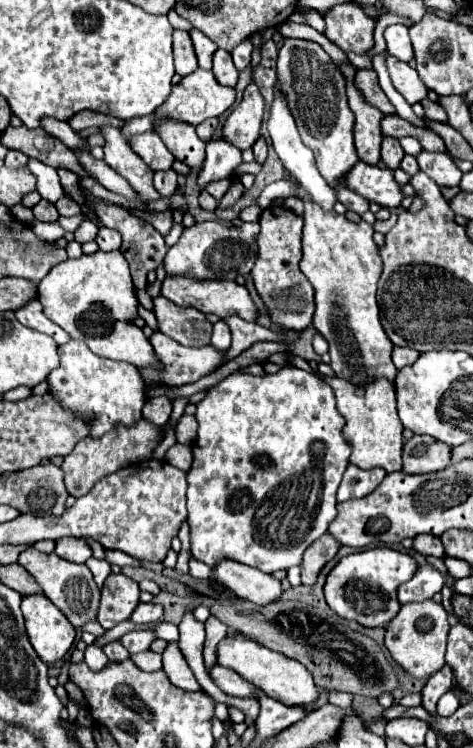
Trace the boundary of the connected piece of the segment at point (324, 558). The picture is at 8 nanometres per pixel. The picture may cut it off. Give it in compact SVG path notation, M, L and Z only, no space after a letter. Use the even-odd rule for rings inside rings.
M326 533L326 537L320 537L318 541L314 541L314 545L310 545L310 549L306 549L304 553L304 561L302 561L302 583L304 585L312 585L320 573L320 569L336 555L340 543L334 541L334 537L330 537Z

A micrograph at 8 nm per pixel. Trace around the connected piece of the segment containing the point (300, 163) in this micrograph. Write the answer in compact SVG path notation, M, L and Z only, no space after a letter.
M276 87L276 99L272 103L272 111L270 111L270 121L268 121L268 131L270 131L270 139L272 139L272 145L278 153L278 157L282 159L284 167L290 171L290 175L302 185L302 189L306 189L312 197L312 201L316 205L322 205L322 209L332 209L338 201L338 195L334 193L334 189L330 189L330 185L326 185L324 177L318 173L316 169L316 163L314 163L314 153L312 149L308 149L302 141L300 141L300 135L298 135L298 129L296 129L296 123L294 123L294 117L290 113L290 109L286 107L284 103L284 97L282 93L278 91Z

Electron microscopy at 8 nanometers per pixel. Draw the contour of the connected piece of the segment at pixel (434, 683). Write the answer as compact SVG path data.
M449 665L431 676L422 690L422 706L434 715L439 698L450 690L453 684L452 669Z

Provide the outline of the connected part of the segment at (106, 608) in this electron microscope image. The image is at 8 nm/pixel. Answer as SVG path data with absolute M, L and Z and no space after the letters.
M110 573L102 587L102 601L98 611L98 623L104 629L112 629L120 621L132 615L132 609L140 601L140 587L124 573Z

